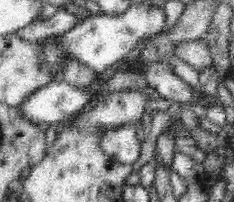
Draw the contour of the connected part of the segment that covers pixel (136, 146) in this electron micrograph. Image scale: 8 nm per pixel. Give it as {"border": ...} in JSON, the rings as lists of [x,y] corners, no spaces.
{"border":[[[124,124],[106,128],[99,137],[99,146],[106,155],[124,165],[132,165],[140,155],[140,140],[136,136],[136,124]]]}

